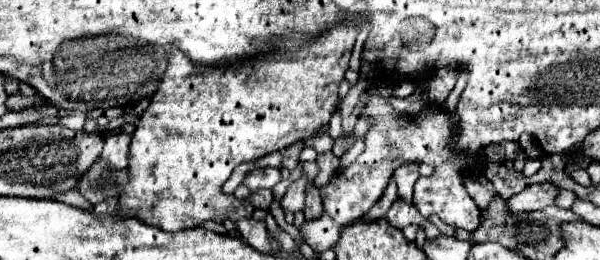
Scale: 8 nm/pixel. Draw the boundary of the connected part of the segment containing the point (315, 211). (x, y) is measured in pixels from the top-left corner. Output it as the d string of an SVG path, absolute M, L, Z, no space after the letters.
M308 182L308 190L306 190L306 206L304 206L304 214L306 220L314 220L320 216L322 212L322 200L320 200L320 192L316 188L314 182Z

